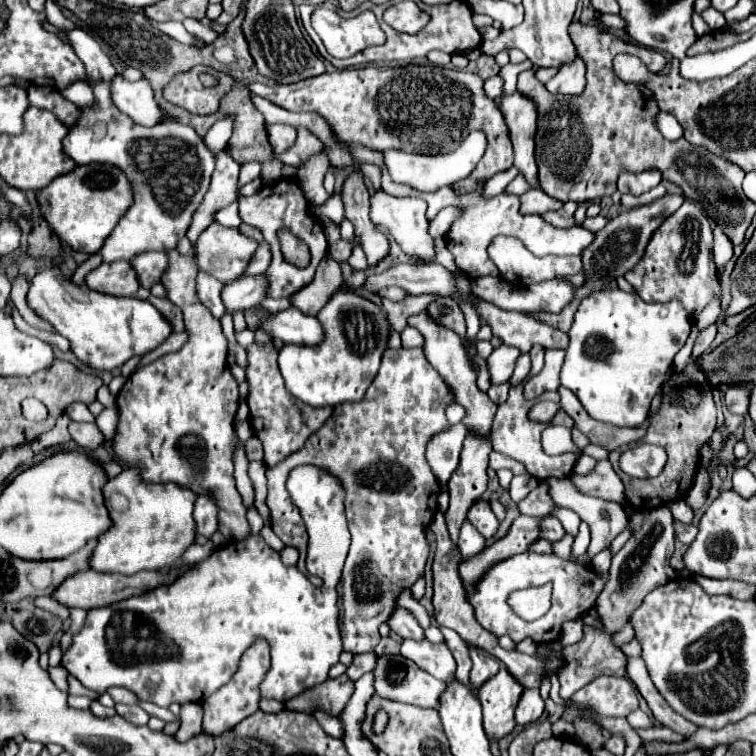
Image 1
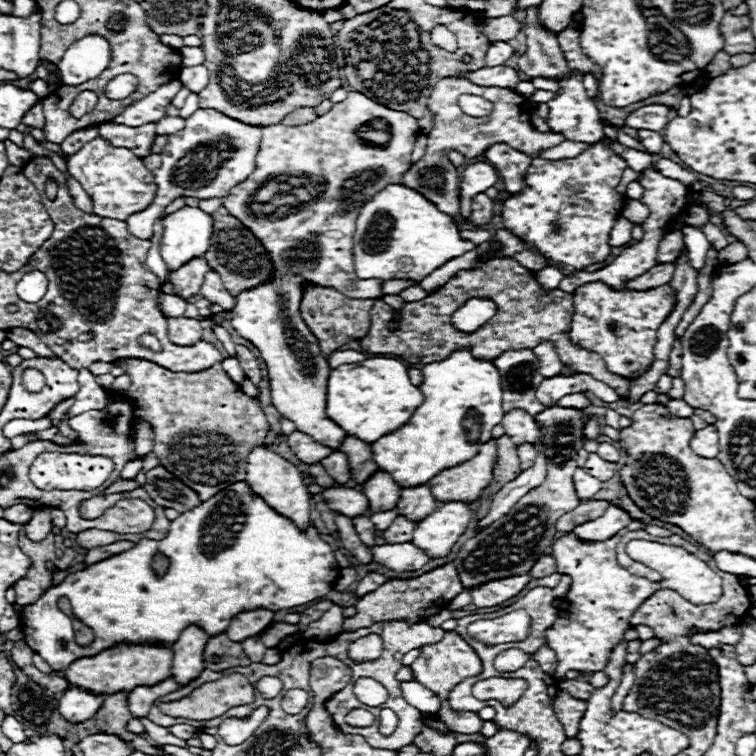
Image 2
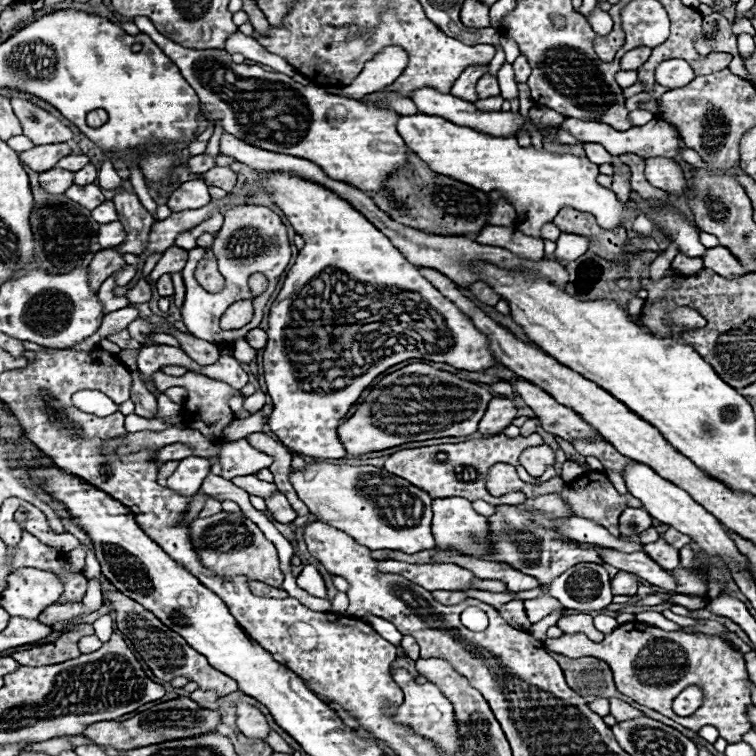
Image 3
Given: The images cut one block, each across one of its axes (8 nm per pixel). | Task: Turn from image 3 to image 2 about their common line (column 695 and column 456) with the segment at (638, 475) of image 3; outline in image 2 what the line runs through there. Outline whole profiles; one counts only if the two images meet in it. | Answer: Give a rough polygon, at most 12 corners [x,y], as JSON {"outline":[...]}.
{"outline":[[442,502],[420,520],[412,542],[446,556],[472,522],[468,502]]}

